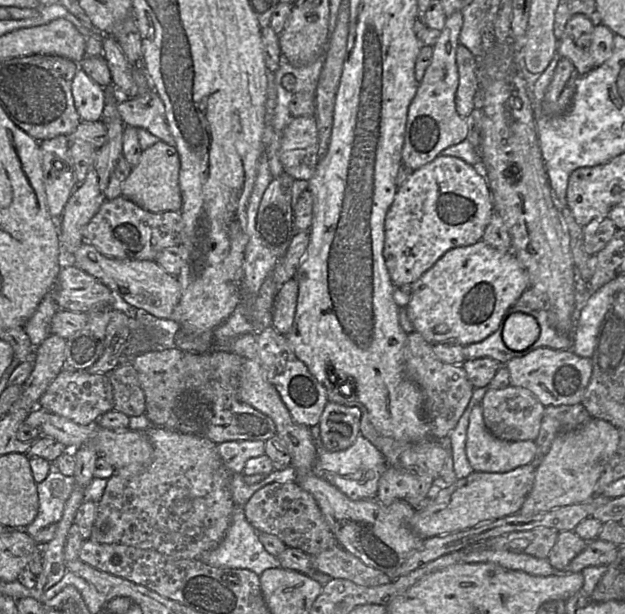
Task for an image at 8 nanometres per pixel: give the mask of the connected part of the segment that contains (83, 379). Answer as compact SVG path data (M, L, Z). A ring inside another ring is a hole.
M65 367L41 396L38 406L79 425L88 425L114 409L113 388L107 374L90 374L86 370Z

